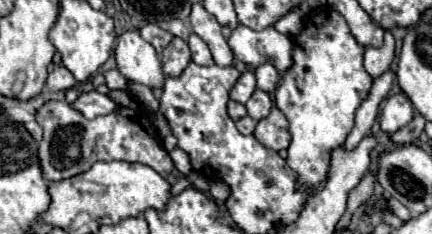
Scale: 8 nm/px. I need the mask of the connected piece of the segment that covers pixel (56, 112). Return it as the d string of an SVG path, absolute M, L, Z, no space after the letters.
M128 80L128 92L138 102L136 108L118 108L106 116L98 116L94 120L86 120L80 112L70 108L64 100L46 102L36 112L36 122L44 128L44 138L38 146L40 168L46 182L72 178L76 174L86 172L96 160L126 160L140 162L154 168L162 178L168 178L174 170L170 154L162 148L158 140L158 132L154 126L154 114L158 112L158 100L152 90L144 84L136 84Z

